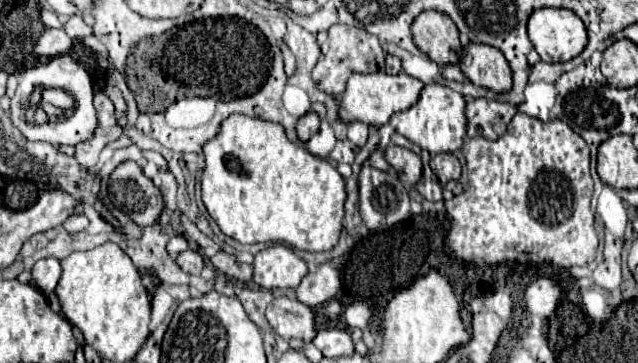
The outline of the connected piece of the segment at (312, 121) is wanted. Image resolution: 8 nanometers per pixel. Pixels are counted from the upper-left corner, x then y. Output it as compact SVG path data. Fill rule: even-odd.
M314 111L302 115L296 123L296 133L300 141L308 141L314 133L318 133L318 129L320 129L320 117Z

